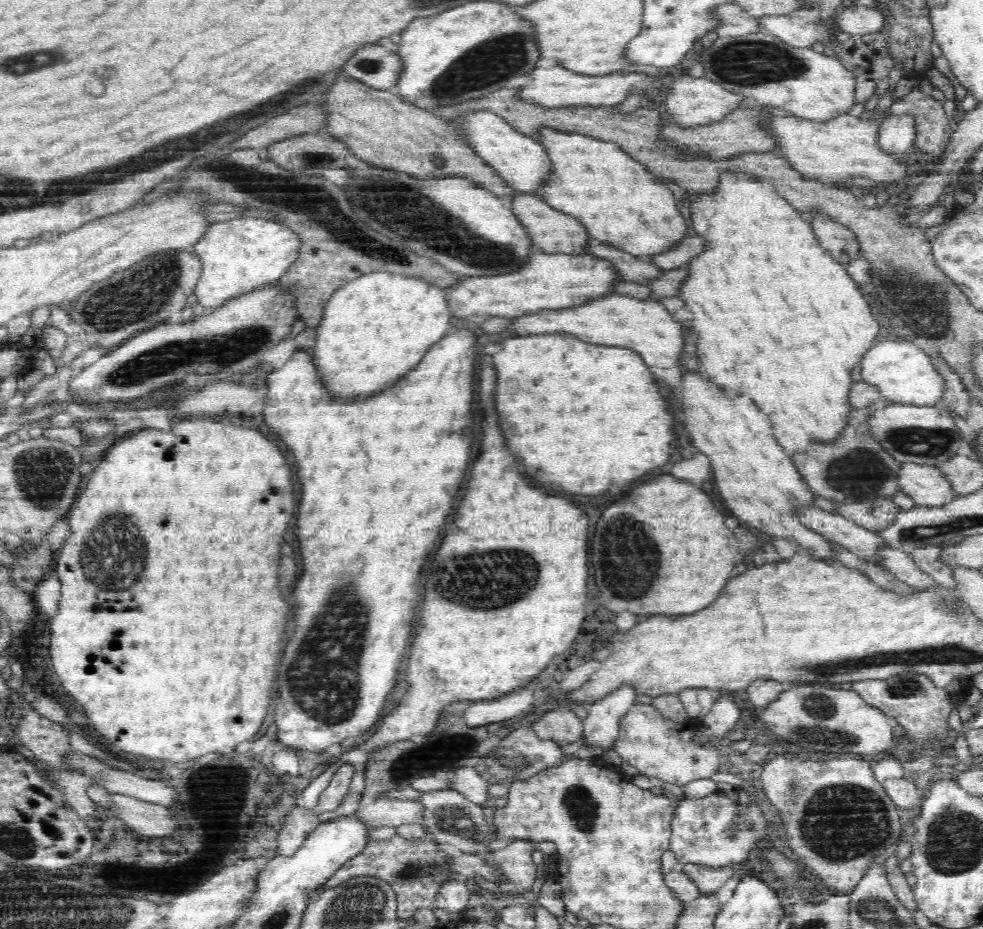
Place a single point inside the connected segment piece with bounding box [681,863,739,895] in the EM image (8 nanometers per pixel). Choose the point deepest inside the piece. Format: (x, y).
(708, 880)

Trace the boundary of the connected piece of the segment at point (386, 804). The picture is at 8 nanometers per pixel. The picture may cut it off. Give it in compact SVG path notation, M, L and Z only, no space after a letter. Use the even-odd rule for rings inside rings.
M374 799L364 804L361 811L354 815L366 826L393 826L400 824L418 824L420 816L425 813L424 807L416 801Z

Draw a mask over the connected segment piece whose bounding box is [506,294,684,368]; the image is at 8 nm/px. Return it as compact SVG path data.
M610 295L585 302L584 305L560 310L540 310L516 318L514 324L506 328L526 330L528 334L558 332L566 330L586 342L598 342L608 346L630 346L646 358L648 366L672 368L680 364L680 354L684 348L684 330L672 318L672 314L658 300L638 300L626 295Z

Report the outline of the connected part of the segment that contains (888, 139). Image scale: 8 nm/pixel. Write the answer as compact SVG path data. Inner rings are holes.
M887 114L878 128L880 145L890 154L904 154L916 138L914 115Z

